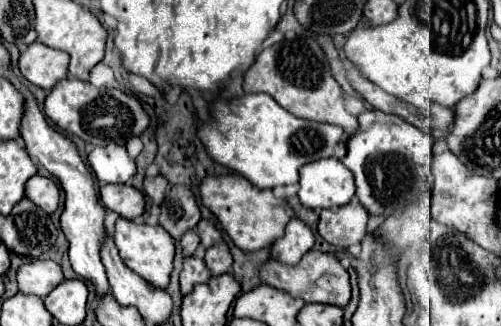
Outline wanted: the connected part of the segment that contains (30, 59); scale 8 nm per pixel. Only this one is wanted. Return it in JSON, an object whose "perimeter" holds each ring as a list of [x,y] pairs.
{"perimeter":[[[36,41],[20,55],[18,67],[32,85],[50,91],[58,81],[68,77],[68,53]]]}

